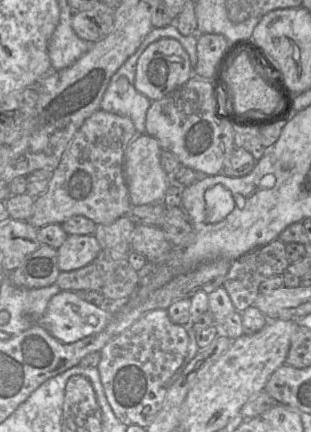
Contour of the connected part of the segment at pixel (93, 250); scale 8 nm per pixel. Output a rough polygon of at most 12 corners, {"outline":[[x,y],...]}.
{"outline":[[69,234],[57,248],[60,271],[91,263],[102,250],[94,234]]}

